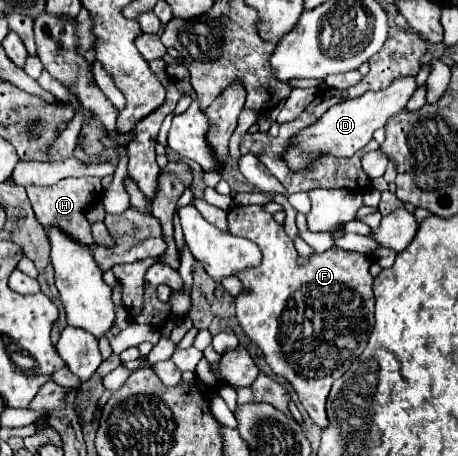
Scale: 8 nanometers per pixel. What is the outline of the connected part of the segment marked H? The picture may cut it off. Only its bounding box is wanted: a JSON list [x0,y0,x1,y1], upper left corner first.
[27,176,103,246]

